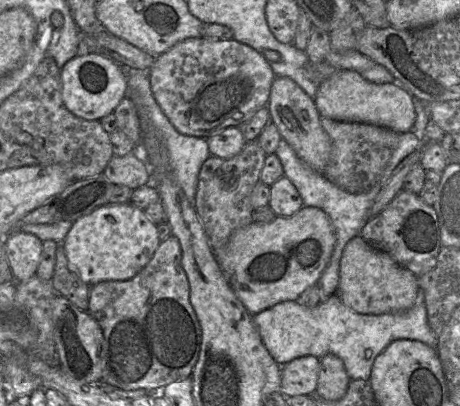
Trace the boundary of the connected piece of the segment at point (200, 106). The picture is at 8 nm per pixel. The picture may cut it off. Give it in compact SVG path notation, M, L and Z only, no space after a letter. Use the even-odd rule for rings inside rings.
M190 38L177 43L165 53L155 57L148 71L152 94L174 128L181 134L209 137L227 127L239 127L258 109L266 107L275 74L259 52L235 40L208 40Z

